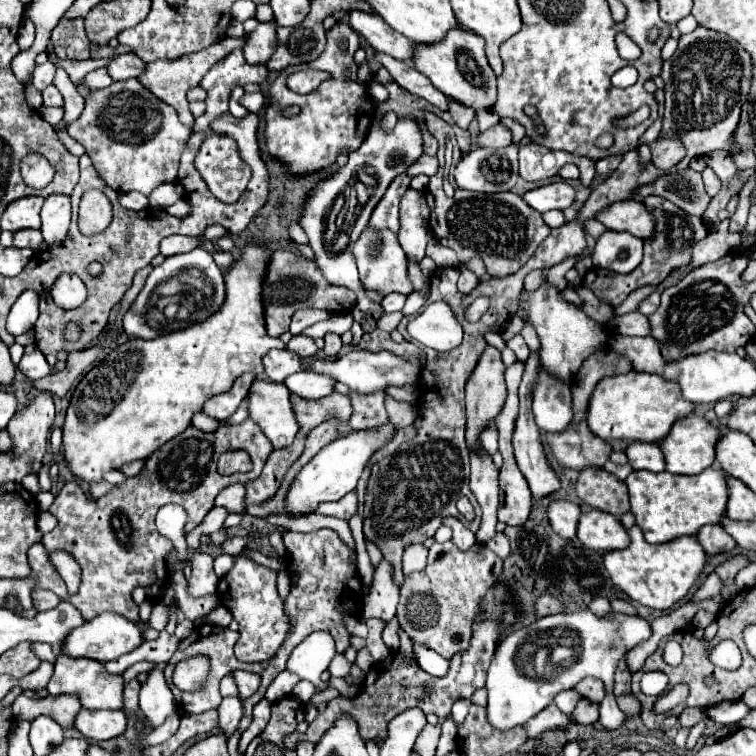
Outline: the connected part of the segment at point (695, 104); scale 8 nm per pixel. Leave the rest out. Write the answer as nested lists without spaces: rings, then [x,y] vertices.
[[[698,26],[692,34],[680,36],[680,46],[662,66],[666,82],[666,112],[662,136],[678,138],[686,144],[686,158],[674,166],[674,172],[688,168],[694,156],[706,156],[714,150],[732,154],[734,128],[738,128],[740,108],[750,90],[750,54],[736,40]]]

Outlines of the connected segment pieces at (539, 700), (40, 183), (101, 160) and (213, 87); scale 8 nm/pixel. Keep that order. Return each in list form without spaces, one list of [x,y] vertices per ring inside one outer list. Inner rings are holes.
[[[582,610],[576,614],[552,614],[538,618],[534,624],[524,626],[512,634],[508,634],[496,648],[490,668],[488,668],[488,680],[486,680],[486,690],[488,690],[488,720],[494,728],[498,730],[510,730],[514,726],[526,724],[532,716],[536,716],[540,710],[544,710],[558,692],[574,688],[582,678],[594,676],[600,678],[606,684],[606,698],[600,704],[600,724],[608,730],[618,730],[626,714],[618,710],[616,698],[612,696],[612,682],[614,682],[614,672],[618,668],[620,658],[630,652],[636,644],[642,640],[650,638],[650,624],[640,618],[640,616],[626,616],[626,614],[608,614],[606,618],[596,618],[590,610]]]
[[[34,152],[22,160],[20,172],[24,184],[30,188],[44,188],[52,182],[54,176],[52,164],[42,154],[34,154]]]
[[[132,78],[126,82],[112,82],[108,88],[90,92],[86,96],[86,106],[84,106],[80,118],[68,126],[68,134],[86,148],[86,154],[92,158],[92,164],[94,164],[98,176],[110,188],[114,188],[120,194],[136,190],[136,192],[142,192],[144,196],[150,196],[150,192],[156,186],[176,180],[180,154],[182,154],[182,148],[186,146],[186,140],[192,134],[192,130],[182,126],[174,108],[170,108],[162,100],[158,100],[148,88],[142,86],[142,82],[138,78]]]
[[[242,50],[230,52],[226,58],[216,62],[210,72],[202,78],[200,86],[206,90],[206,112],[196,118],[194,132],[206,132],[210,122],[228,110],[228,98],[232,88],[244,86],[248,82],[260,84],[268,76],[268,68],[264,64],[248,64],[244,60]]]

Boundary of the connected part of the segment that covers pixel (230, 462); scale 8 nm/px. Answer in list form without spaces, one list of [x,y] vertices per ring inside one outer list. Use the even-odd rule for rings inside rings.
[[[234,450],[224,452],[218,460],[218,472],[220,474],[234,474],[234,472],[246,472],[252,469],[252,461],[248,452]]]

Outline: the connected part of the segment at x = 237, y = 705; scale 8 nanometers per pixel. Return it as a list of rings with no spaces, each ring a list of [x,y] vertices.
[[[228,696],[222,700],[222,704],[218,706],[218,724],[224,730],[226,736],[234,734],[234,730],[238,728],[238,722],[242,718],[242,702],[236,696]]]

